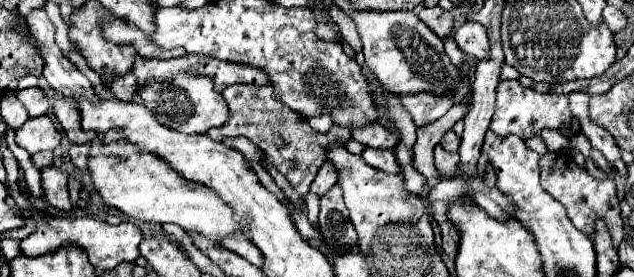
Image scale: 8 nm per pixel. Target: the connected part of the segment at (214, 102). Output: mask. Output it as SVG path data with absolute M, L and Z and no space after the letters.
M176 75L176 79L172 83L152 83L152 87L144 87L142 91L138 91L138 95L142 97L144 105L154 111L156 119L160 123L164 123L166 127L172 127L174 131L184 131L184 133L206 133L212 127L222 127L228 121L228 107L226 101L222 99L220 93L216 93L212 89L212 81L204 79L204 77L196 77L196 75Z

